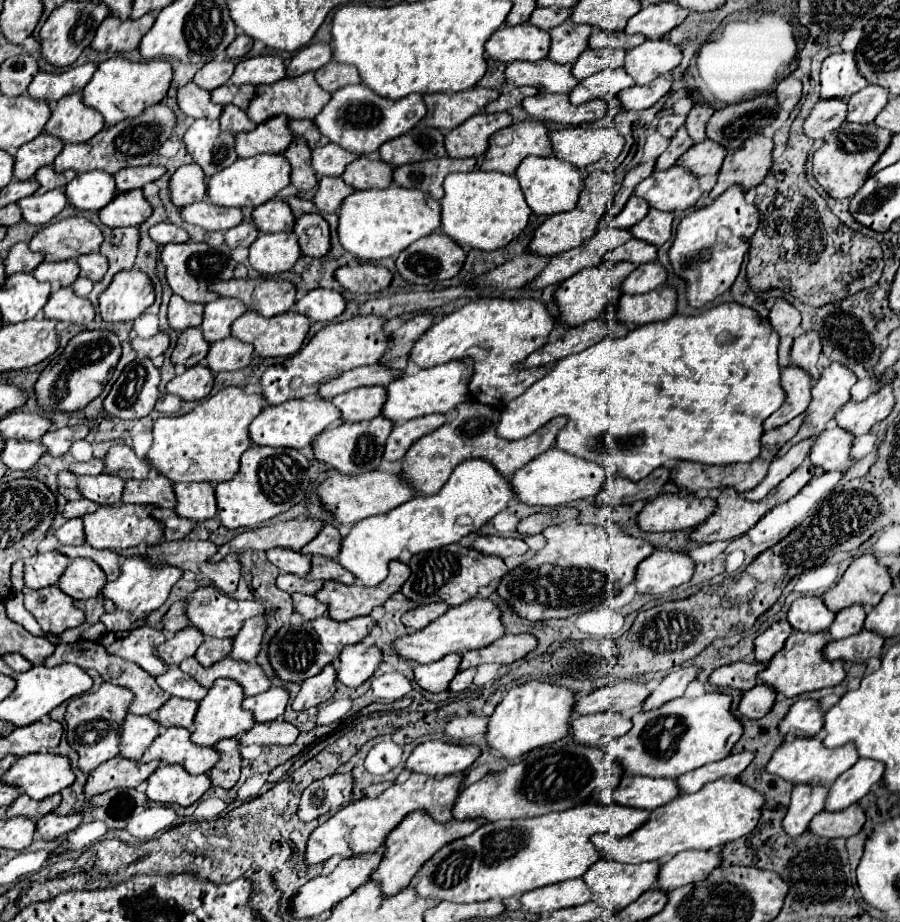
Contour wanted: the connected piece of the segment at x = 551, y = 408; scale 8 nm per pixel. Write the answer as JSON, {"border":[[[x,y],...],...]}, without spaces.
{"border":[[[724,302],[724,304],[714,306],[714,308],[710,308],[710,310],[702,312],[702,314],[696,314],[696,316],[674,314],[668,320],[638,326],[624,338],[604,338],[598,344],[586,348],[584,352],[578,352],[578,354],[572,354],[572,356],[566,356],[566,358],[554,362],[550,372],[542,380],[532,384],[522,396],[512,400],[502,410],[500,424],[498,424],[498,436],[506,438],[506,440],[520,440],[520,438],[526,438],[532,432],[536,432],[540,426],[544,426],[554,416],[568,416],[568,424],[566,424],[566,428],[560,430],[558,438],[556,438],[556,446],[560,450],[572,452],[574,456],[598,462],[598,464],[606,466],[612,472],[616,470],[622,476],[626,476],[626,478],[630,478],[634,482],[642,480],[652,470],[662,466],[664,460],[670,460],[670,458],[692,460],[692,462],[700,462],[700,464],[752,462],[754,458],[758,458],[758,454],[762,450],[760,436],[764,434],[764,428],[762,428],[764,420],[772,412],[776,412],[776,408],[780,408],[780,404],[784,404],[784,388],[780,388],[780,382],[778,382],[778,376],[780,376],[778,354],[776,354],[778,344],[780,344],[780,336],[776,336],[776,330],[772,328],[772,324],[768,324],[768,320],[762,320],[752,308],[736,304],[736,302]]]}

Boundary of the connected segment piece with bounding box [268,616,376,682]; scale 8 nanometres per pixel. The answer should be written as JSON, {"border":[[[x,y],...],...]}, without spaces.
{"border":[[[320,616],[316,620],[302,622],[298,626],[284,626],[278,630],[274,640],[270,642],[270,648],[268,648],[270,662],[282,680],[302,682],[310,676],[316,676],[316,672],[322,672],[326,664],[334,662],[336,656],[340,656],[342,648],[362,642],[370,634],[374,624],[376,622],[372,620],[372,616],[360,616],[346,622],[336,622],[330,616]]]}

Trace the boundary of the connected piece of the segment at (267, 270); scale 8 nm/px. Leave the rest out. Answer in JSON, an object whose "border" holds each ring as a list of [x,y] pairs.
{"border":[[[292,232],[260,234],[250,246],[250,266],[260,276],[276,276],[290,270],[298,256],[300,248]]]}

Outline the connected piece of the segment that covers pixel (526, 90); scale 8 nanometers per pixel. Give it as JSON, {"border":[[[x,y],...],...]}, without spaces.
{"border":[[[522,86],[522,88],[514,88],[512,92],[506,92],[506,94],[500,94],[494,102],[490,102],[486,106],[486,114],[494,114],[494,112],[506,112],[514,106],[518,106],[522,102],[522,98],[526,96],[536,96],[538,94],[538,88],[534,86]]]}

